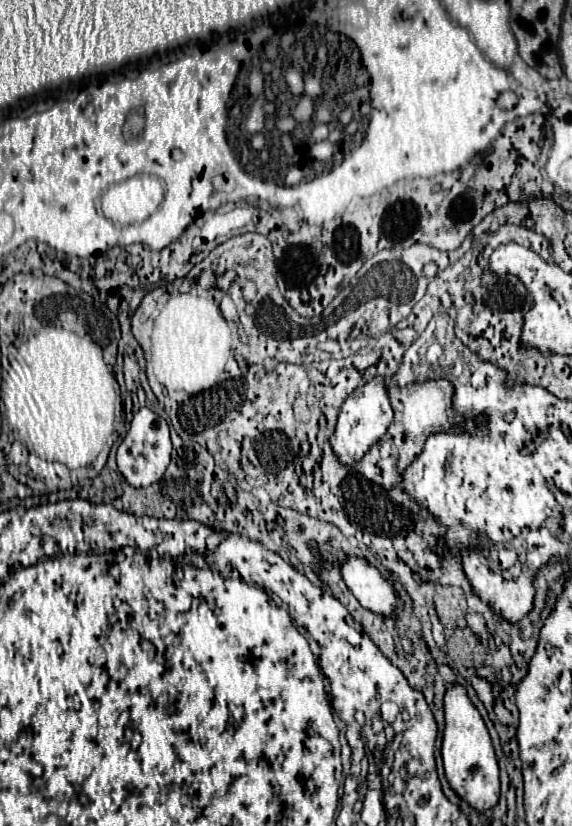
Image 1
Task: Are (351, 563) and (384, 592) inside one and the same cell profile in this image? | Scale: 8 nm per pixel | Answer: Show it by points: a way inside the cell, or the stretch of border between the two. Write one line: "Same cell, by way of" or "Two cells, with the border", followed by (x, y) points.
Same cell, by way of (368, 578)

